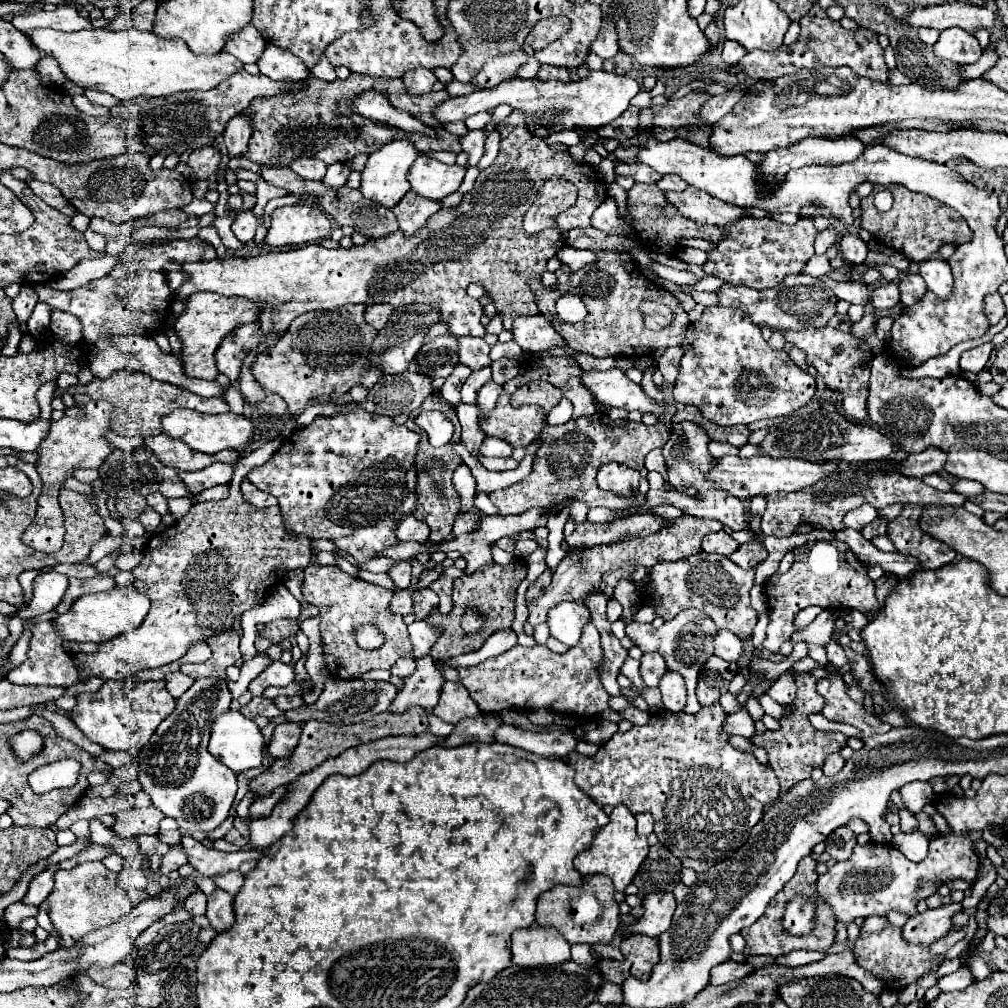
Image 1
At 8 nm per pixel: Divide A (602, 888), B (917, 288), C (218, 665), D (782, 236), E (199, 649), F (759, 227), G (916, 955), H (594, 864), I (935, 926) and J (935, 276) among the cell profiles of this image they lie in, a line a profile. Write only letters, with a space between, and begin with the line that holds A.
A
B
C
D F
E
G
H
I
J

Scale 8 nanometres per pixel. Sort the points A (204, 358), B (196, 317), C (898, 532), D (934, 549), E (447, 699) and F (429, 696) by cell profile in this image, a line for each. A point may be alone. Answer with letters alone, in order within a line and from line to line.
A B
C D
E
F

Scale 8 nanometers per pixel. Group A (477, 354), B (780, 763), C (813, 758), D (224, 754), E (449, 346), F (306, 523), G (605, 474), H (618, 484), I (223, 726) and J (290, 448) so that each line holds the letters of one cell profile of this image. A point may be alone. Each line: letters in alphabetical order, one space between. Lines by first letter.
A
B C
D I
E
F J
G H

